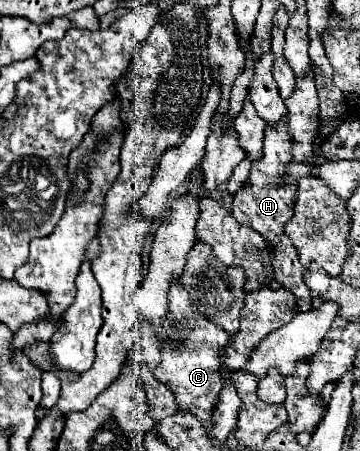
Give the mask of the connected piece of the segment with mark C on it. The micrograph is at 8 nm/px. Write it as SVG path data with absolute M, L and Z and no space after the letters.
M173 277L169 285L169 315L165 317L163 325L155 329L157 339L161 343L161 363L153 369L153 375L167 385L177 405L189 413L193 413L201 421L209 421L209 413L213 411L215 399L223 387L223 379L219 375L219 361L217 349L229 343L229 333L219 325L205 319L203 313L193 307L193 299L187 287L181 283L179 277Z

